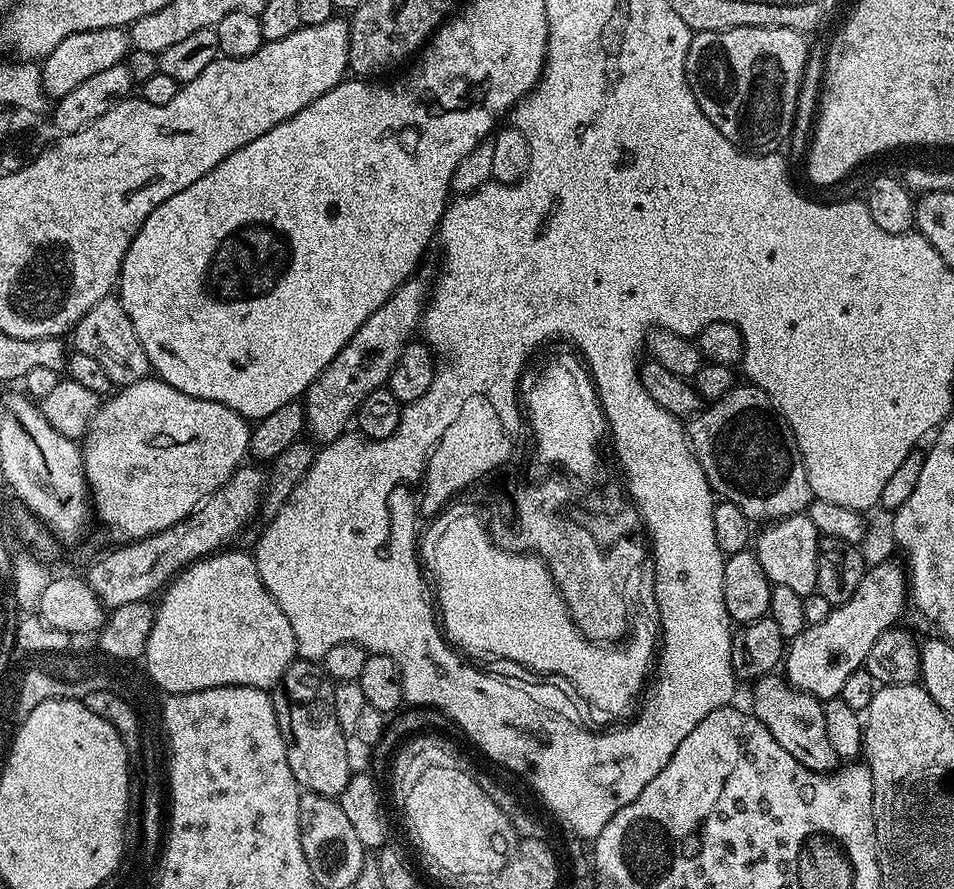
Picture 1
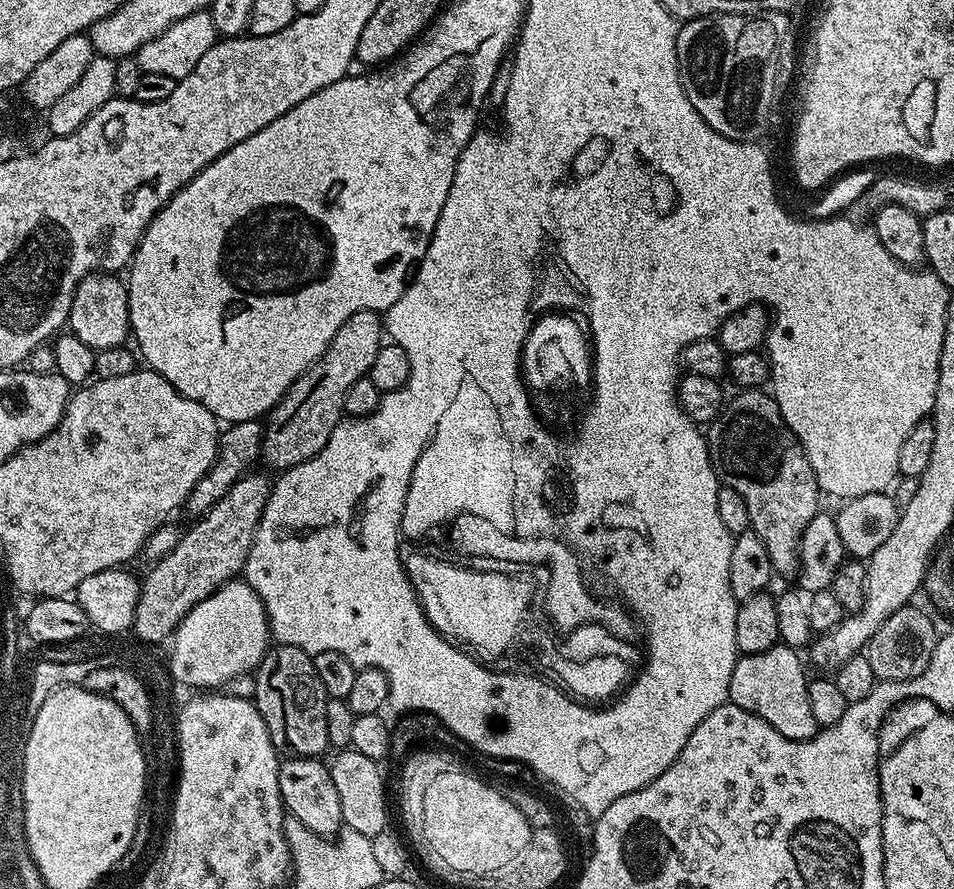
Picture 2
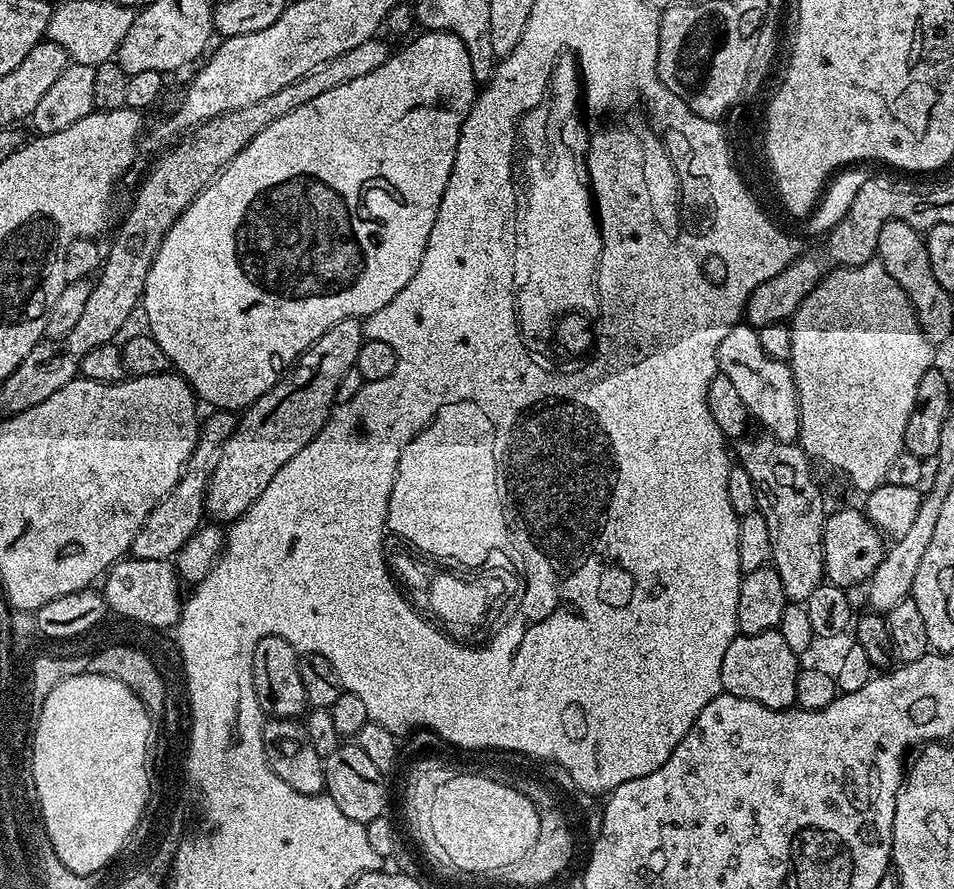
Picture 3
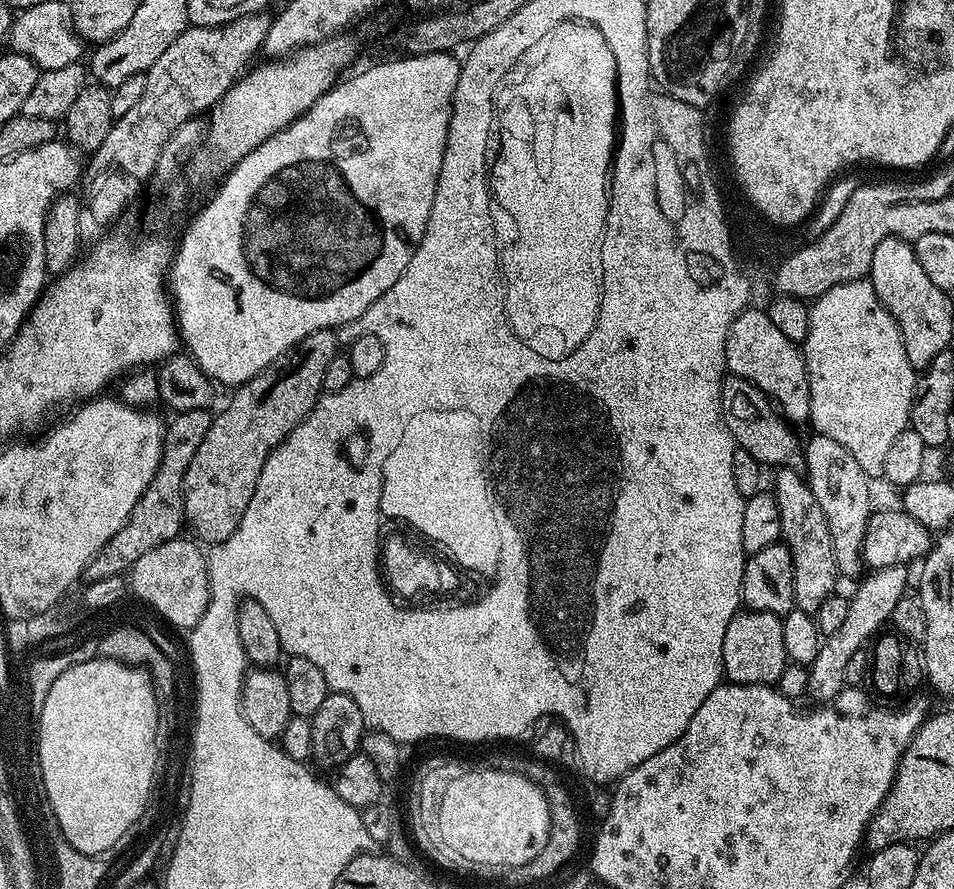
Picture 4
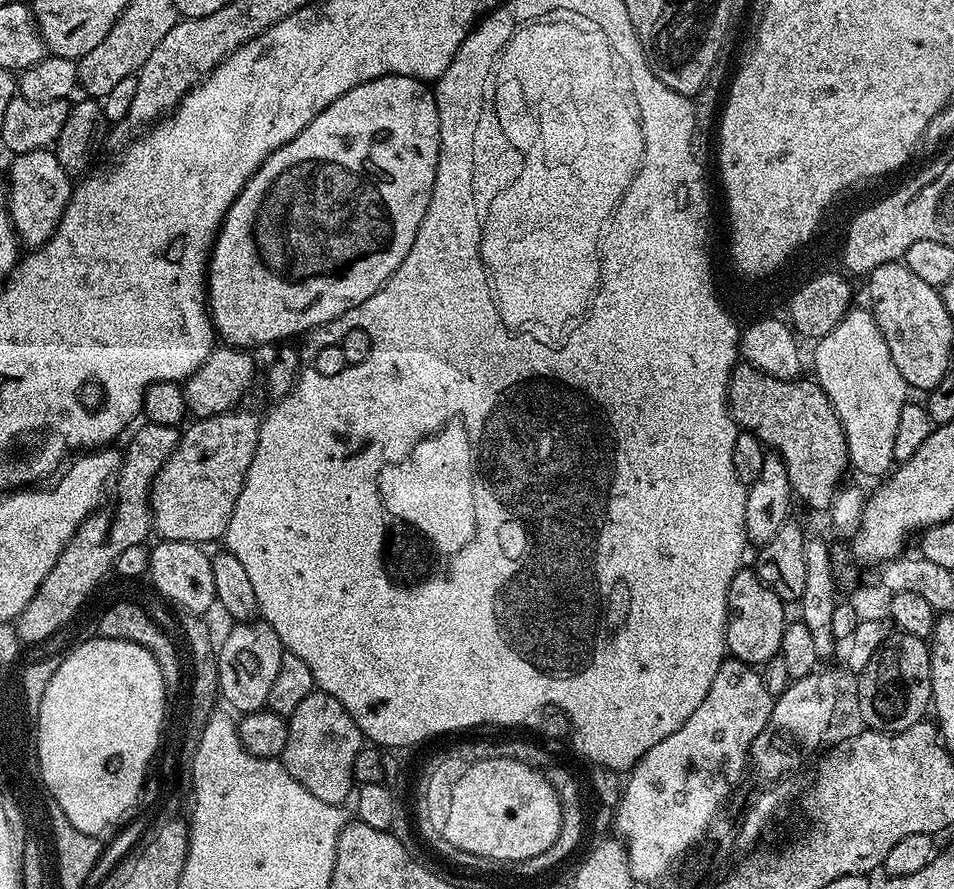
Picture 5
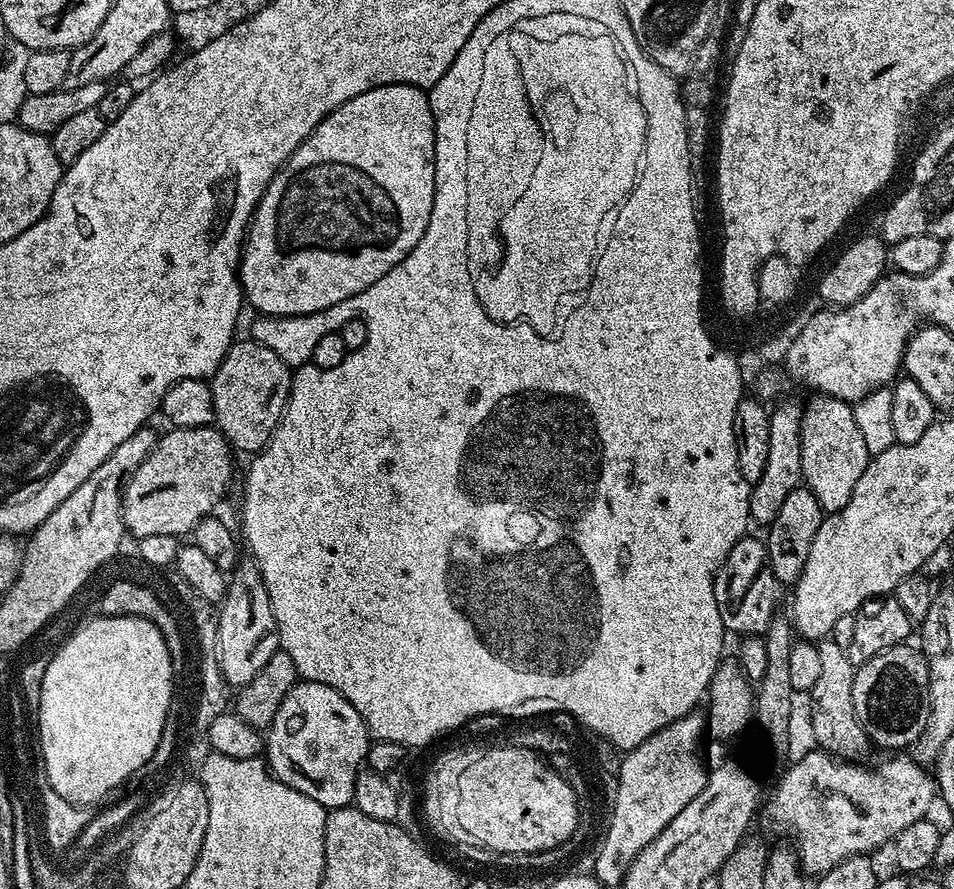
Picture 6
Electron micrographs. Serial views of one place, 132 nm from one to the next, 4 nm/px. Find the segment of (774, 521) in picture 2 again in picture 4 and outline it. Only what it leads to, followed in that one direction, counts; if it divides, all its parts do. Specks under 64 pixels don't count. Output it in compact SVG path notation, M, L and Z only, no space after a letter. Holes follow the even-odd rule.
M780 468L777 473L770 491L776 497L782 518L782 543L790 550L794 562L795 607L815 614L818 606L822 606L822 602L837 591L838 569L834 558L834 542L830 538L830 526L807 479L795 468Z

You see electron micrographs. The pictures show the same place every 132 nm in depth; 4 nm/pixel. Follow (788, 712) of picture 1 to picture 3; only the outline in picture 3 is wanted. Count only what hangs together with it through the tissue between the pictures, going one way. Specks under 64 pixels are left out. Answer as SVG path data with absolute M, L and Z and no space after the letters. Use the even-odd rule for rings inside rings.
M778 630L749 636L738 634L730 646L726 646L726 654L722 658L721 689L727 695L753 700L767 708L783 710L793 707L798 674L802 667L801 661L796 660L799 660L798 653L786 646Z

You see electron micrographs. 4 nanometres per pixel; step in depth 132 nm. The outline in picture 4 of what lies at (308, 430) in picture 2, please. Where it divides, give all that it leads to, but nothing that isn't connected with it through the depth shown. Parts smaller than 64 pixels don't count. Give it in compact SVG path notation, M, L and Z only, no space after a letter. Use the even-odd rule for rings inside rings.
M330 328L310 334L292 351L285 352L271 368L239 385L233 391L236 393L232 401L220 413L217 411L213 415L210 430L206 430L206 438L202 438L202 446L198 446L194 458L190 458L190 466L184 475L184 519L187 527L196 531L197 541L215 546L238 530L238 522L242 522L242 514L246 514L246 506L250 506L250 498L254 494L254 486L258 486L258 474L262 474L266 458L307 418L324 392L326 366L330 366L338 354L336 335Z

